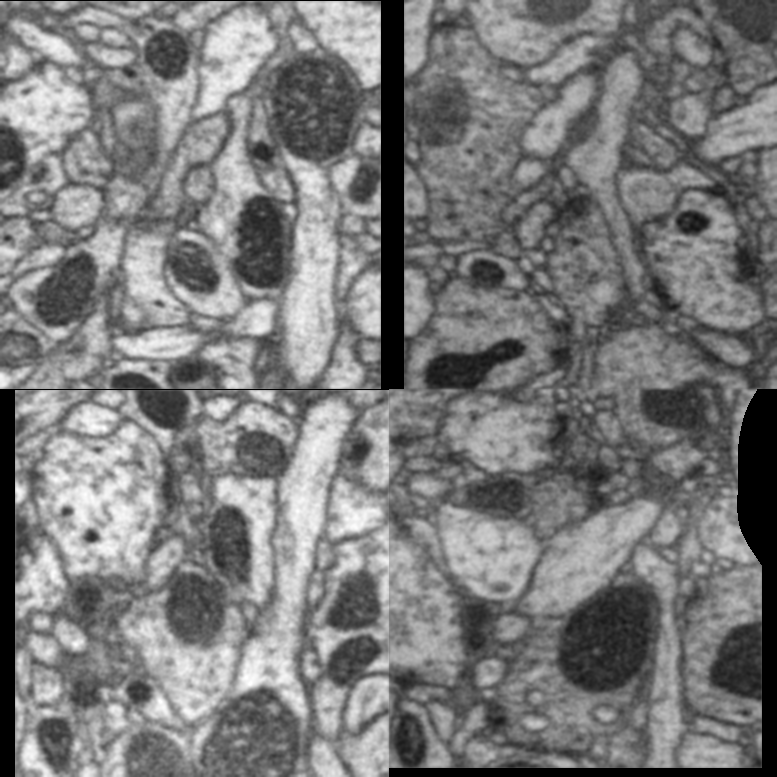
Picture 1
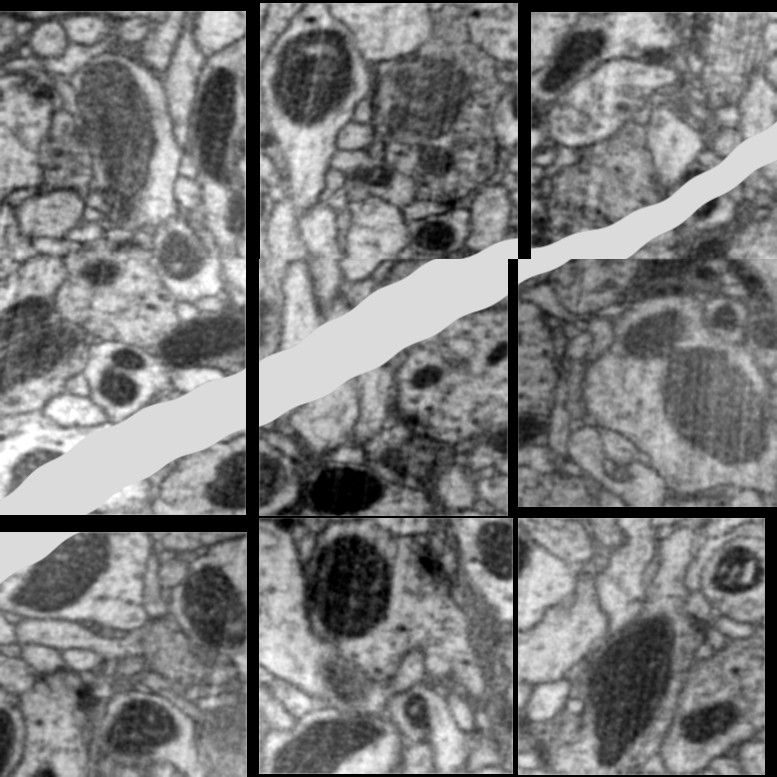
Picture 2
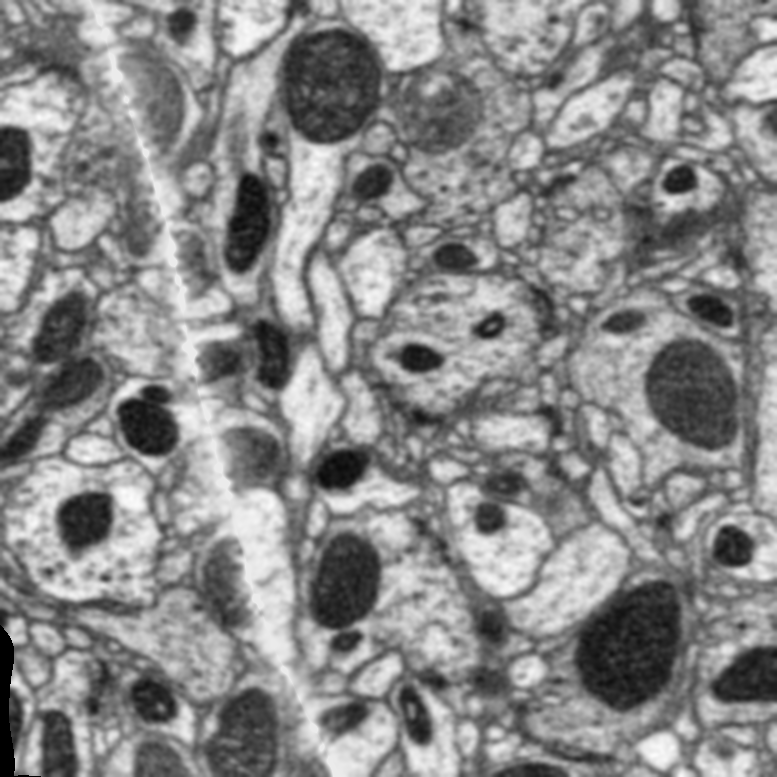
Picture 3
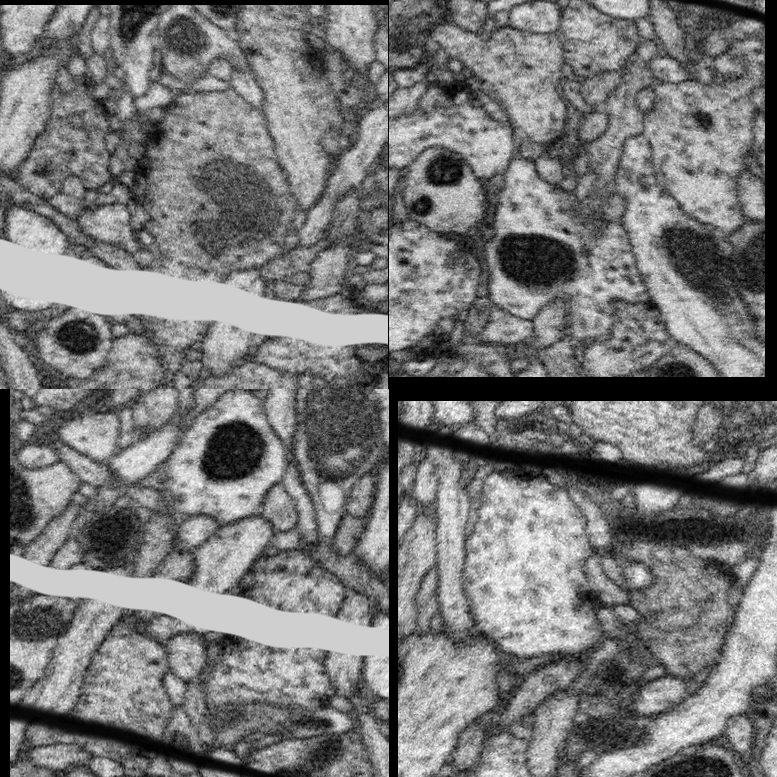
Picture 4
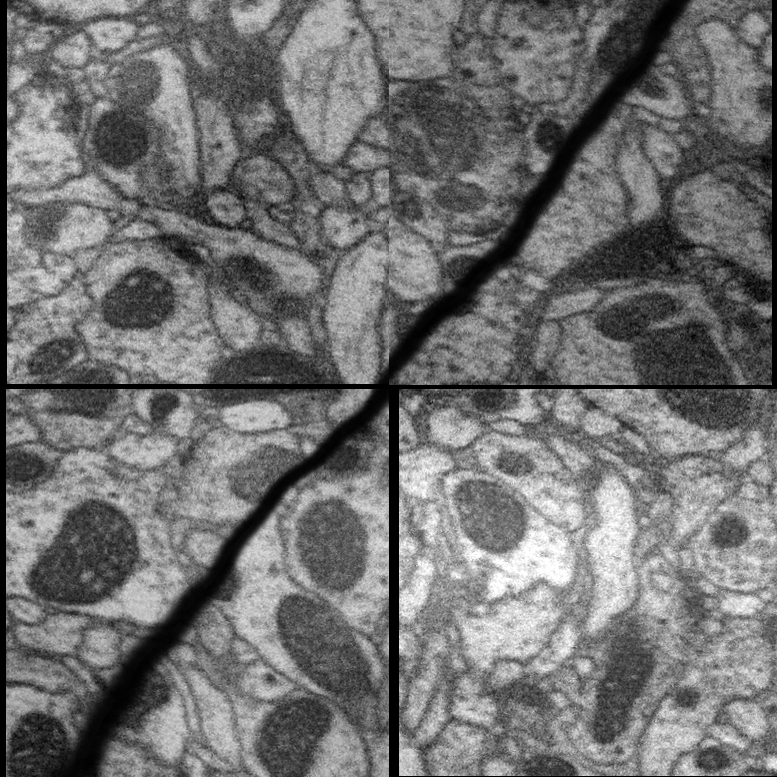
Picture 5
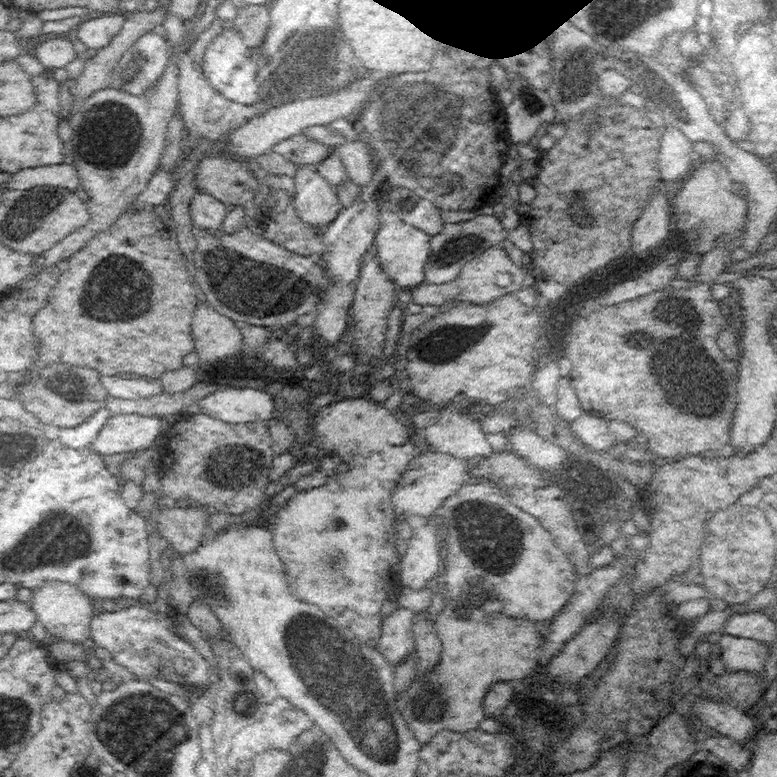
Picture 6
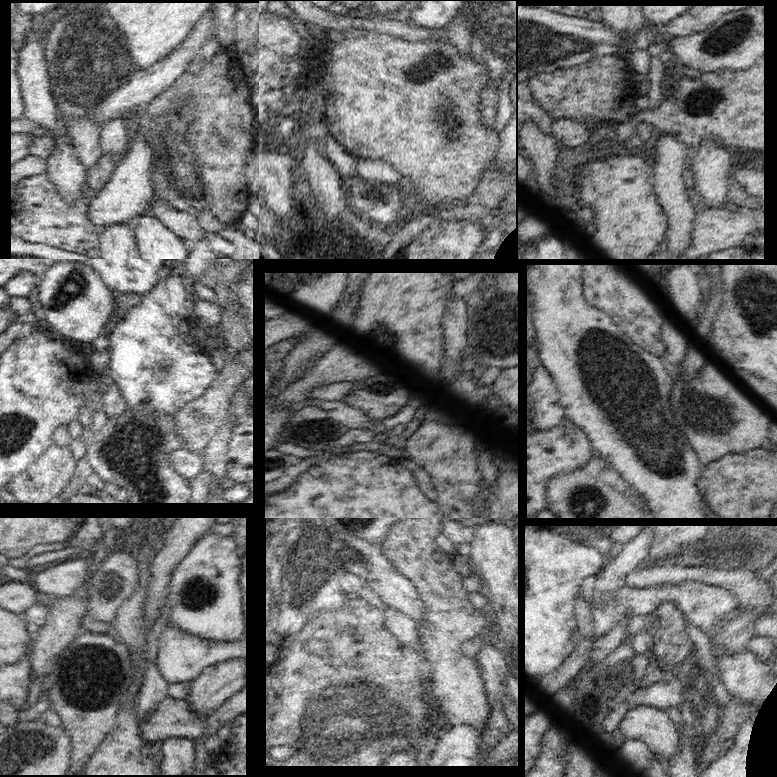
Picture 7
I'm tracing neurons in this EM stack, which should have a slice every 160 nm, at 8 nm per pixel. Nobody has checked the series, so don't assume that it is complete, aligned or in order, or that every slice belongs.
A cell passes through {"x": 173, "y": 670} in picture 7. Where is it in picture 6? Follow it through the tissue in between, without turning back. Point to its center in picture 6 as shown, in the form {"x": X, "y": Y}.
{"x": 204, "y": 111}

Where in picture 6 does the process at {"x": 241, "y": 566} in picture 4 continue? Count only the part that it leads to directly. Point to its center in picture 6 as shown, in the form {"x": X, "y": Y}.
{"x": 258, "y": 137}

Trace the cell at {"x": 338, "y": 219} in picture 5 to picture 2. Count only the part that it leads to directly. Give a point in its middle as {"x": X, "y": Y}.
{"x": 318, "y": 223}

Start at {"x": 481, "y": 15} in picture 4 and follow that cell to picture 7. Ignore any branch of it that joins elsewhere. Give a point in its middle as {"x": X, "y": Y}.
{"x": 382, "y": 396}

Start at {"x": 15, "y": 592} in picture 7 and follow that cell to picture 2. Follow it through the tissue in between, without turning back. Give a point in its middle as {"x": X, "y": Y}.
{"x": 48, "y": 41}

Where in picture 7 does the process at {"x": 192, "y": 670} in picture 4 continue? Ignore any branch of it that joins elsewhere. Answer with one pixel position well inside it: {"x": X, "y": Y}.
{"x": 177, "y": 756}

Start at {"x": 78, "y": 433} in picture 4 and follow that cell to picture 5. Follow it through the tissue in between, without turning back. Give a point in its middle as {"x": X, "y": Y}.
{"x": 109, "y": 35}

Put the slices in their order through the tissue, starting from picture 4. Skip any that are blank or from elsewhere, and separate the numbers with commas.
4, 7, 6, 5, 2, 3, 1

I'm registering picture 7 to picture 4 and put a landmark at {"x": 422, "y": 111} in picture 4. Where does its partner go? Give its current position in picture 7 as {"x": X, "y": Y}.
{"x": 335, "y": 487}

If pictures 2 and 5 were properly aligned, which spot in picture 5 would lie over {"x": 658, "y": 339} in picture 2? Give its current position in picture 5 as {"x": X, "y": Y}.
{"x": 630, "y": 320}

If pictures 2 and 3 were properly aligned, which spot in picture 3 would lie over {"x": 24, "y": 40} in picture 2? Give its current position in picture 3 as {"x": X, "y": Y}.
{"x": 54, "y": 36}

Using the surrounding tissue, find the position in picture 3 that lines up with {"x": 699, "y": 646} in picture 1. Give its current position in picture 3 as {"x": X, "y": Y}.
{"x": 721, "y": 653}

